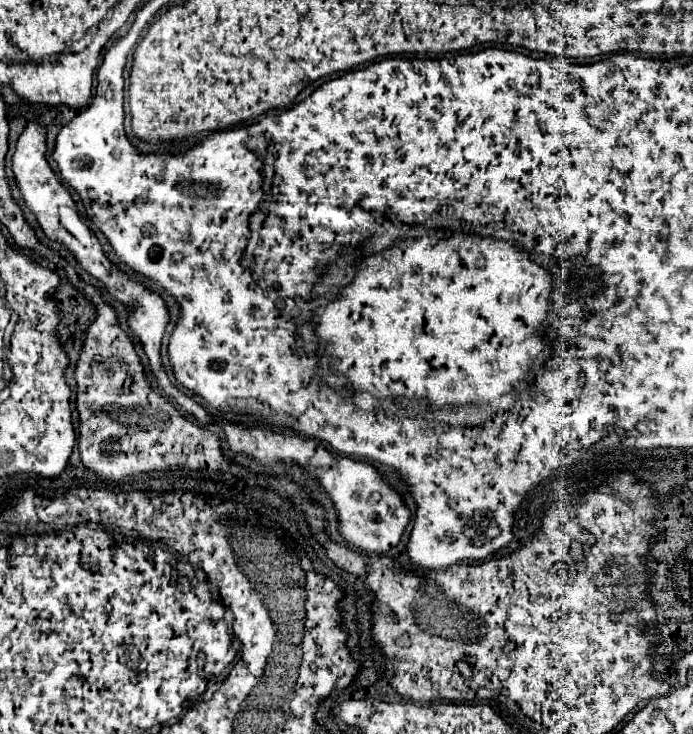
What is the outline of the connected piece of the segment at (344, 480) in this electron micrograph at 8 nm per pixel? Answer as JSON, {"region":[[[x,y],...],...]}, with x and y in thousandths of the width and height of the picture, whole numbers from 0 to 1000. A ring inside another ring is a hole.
{"region":[[[494,621],[482,638],[462,643],[459,657],[468,662],[473,678],[482,684],[488,725],[502,741],[531,755],[560,755],[577,738],[577,730],[592,708],[592,698],[574,670],[551,657],[548,643],[543,643],[537,632]]]}

